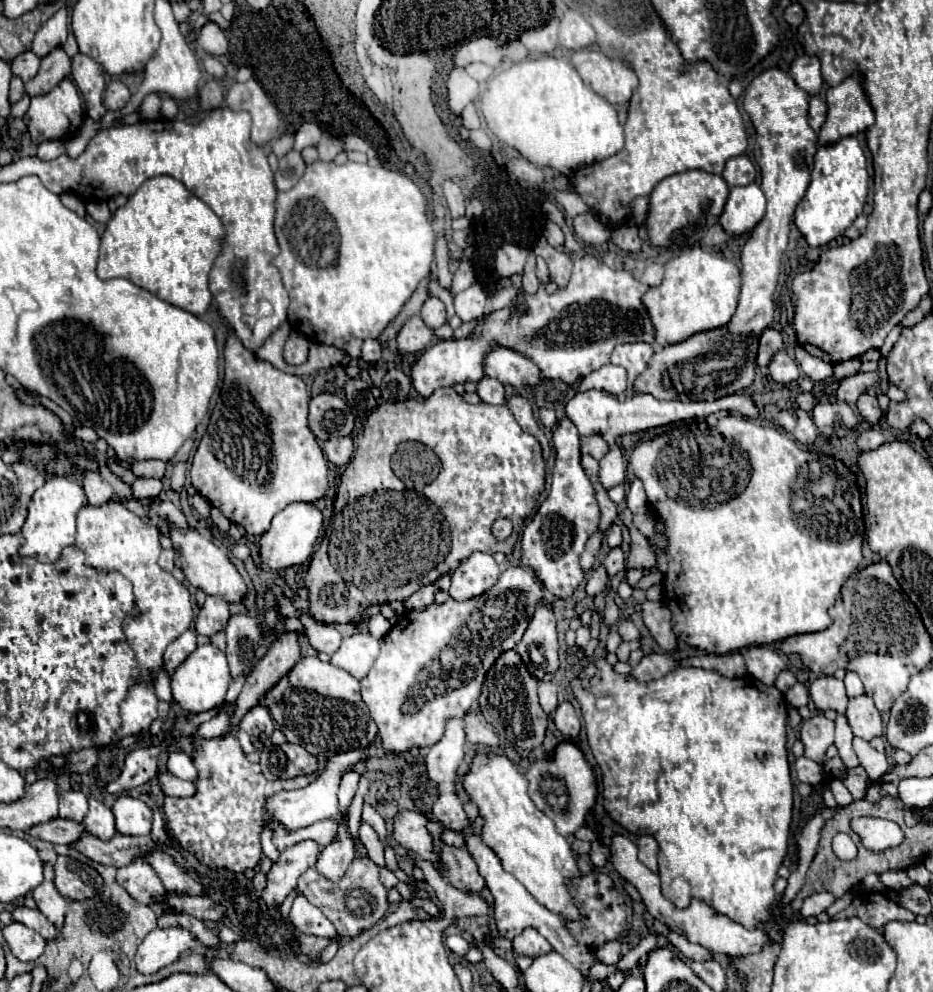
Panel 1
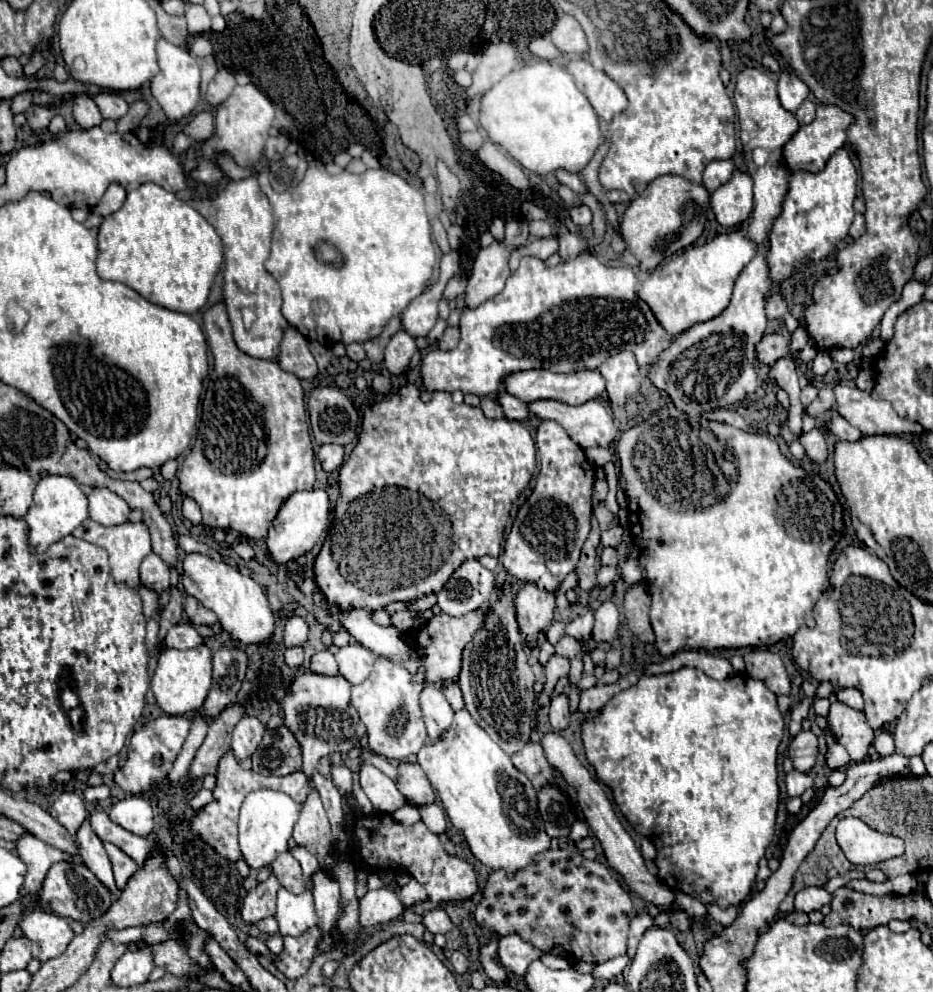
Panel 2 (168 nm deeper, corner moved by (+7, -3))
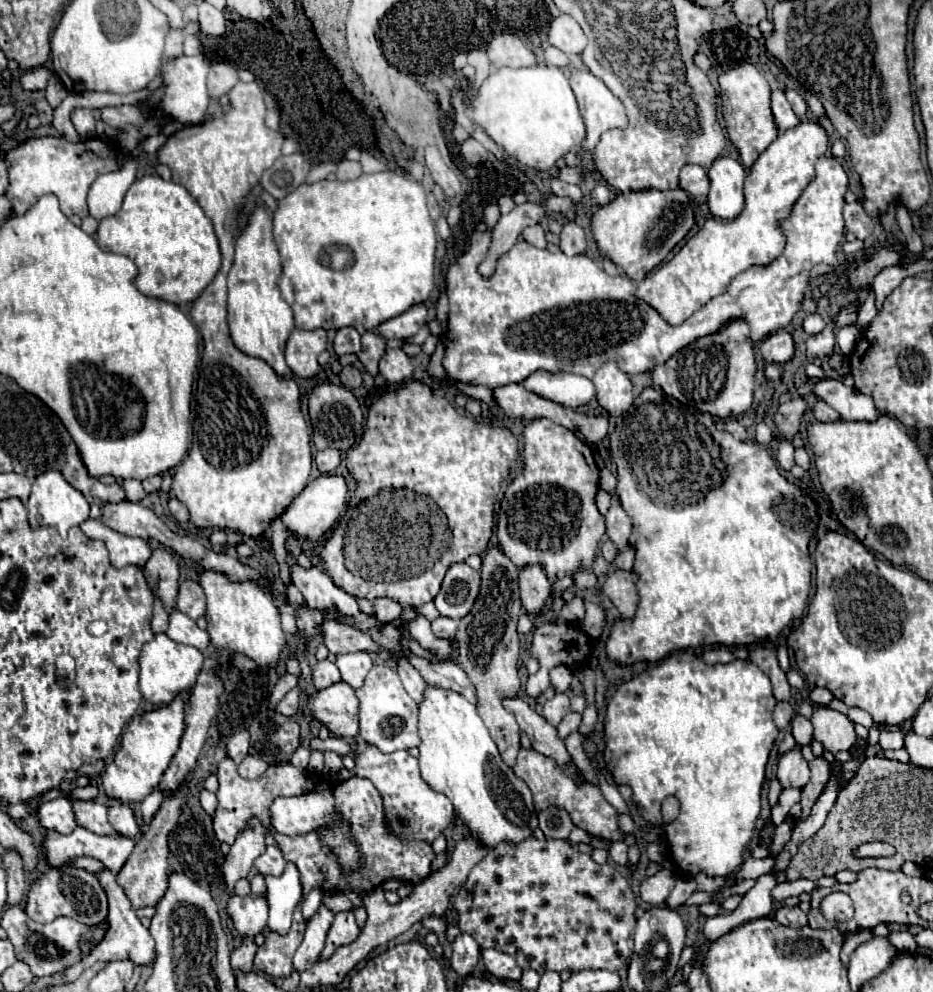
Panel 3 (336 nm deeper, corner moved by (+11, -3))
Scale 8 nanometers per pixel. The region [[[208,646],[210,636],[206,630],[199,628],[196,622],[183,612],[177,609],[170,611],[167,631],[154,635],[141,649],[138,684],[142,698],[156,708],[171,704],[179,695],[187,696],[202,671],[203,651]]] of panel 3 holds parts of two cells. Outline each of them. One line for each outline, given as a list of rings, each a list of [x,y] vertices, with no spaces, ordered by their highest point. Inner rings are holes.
[[[177,609],[170,611],[168,628],[164,634],[174,642],[193,646],[202,652],[210,646],[209,633]]]
[[[165,634],[154,635],[151,641],[144,644],[139,658],[138,684],[142,698],[156,708],[171,704],[179,695],[187,696],[197,682],[204,665],[203,661],[203,652],[193,646],[174,642]]]

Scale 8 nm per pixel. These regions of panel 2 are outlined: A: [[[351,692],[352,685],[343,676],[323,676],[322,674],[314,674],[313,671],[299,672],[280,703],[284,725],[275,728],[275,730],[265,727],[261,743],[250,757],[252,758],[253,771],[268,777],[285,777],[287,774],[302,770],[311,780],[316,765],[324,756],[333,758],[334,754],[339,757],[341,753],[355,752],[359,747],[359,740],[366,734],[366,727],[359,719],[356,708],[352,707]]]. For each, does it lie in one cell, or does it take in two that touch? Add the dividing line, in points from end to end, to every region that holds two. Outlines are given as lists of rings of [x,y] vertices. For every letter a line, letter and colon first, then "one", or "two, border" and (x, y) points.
A: two, border (284, 725), (289, 728), (300, 746), (301, 769)

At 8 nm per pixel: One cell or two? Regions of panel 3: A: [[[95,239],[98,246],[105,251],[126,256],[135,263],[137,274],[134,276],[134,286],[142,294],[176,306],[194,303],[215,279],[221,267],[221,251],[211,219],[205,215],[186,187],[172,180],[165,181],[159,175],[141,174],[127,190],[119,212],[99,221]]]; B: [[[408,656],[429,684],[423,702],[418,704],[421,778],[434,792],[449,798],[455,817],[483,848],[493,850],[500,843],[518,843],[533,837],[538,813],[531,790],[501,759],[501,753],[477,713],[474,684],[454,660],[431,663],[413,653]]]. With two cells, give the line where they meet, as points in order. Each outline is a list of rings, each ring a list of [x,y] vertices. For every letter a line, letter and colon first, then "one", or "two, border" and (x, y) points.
A: one
B: two, border (429, 685), (454, 690), (475, 704)

